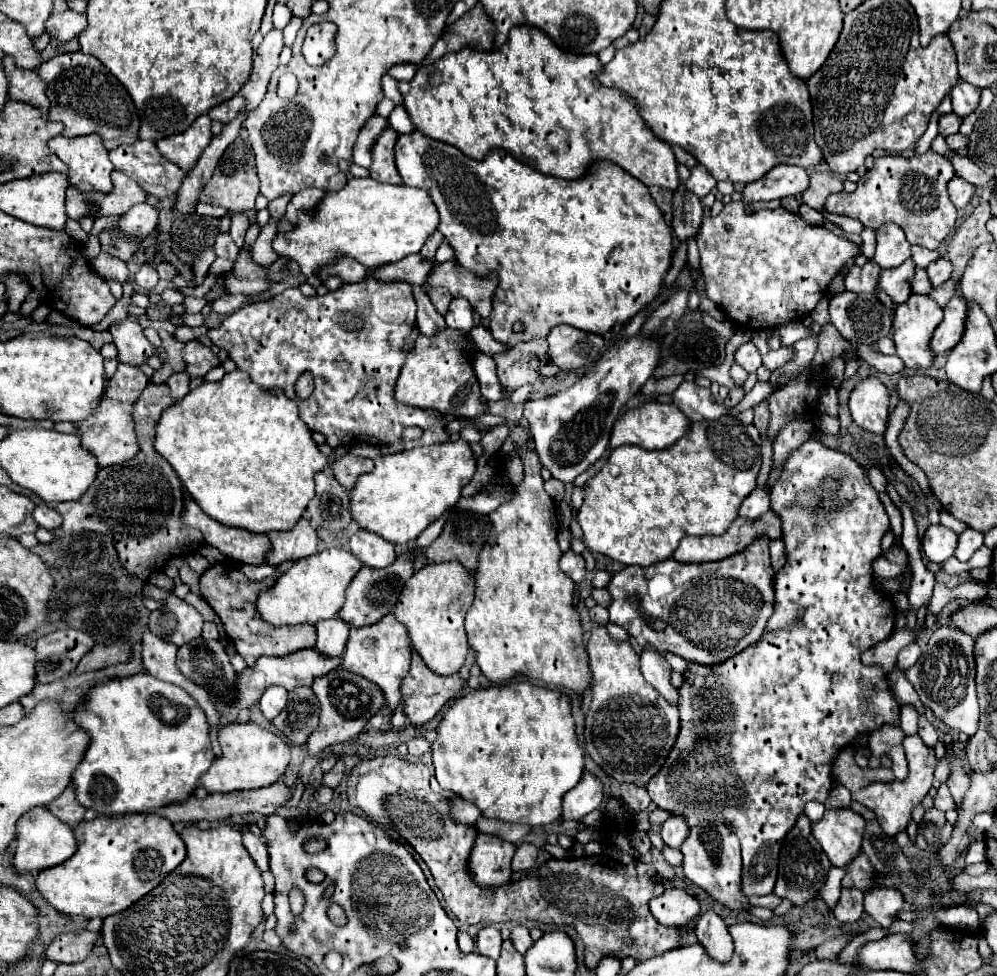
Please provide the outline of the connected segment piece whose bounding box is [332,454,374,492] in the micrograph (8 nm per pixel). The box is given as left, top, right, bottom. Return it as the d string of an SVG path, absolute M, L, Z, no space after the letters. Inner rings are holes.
M344 454L336 460L336 464L332 466L332 474L334 478L350 492L358 480L358 476L366 474L374 470L374 462L370 458L362 458L362 456L354 456L354 454Z

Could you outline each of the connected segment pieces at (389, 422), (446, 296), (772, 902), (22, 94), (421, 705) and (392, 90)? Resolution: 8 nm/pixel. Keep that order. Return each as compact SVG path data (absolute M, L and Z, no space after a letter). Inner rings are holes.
M344 284L338 292L312 298L306 298L298 288L288 288L274 298L246 304L230 314L218 328L208 330L208 338L224 350L240 370L248 372L256 384L268 390L280 386L286 396L298 404L300 418L312 430L322 432L332 448L342 444L392 444L400 440L402 430L408 426L420 426L424 434L418 442L404 442L406 448L438 444L450 438L446 430L448 420L442 412L398 404L394 398L400 368L418 338L416 302L410 294L410 284ZM304 370L310 370L314 376L314 392L310 398L300 400L294 392L294 384Z
M432 288L430 292L430 300L432 300L432 304L434 304L434 308L438 310L438 314L446 314L446 310L448 310L448 304L450 304L450 300L452 300L452 294L450 292L446 292L446 290L442 290L442 288Z
M770 894L770 896L750 896L752 906L764 906L764 908L770 908L770 910L778 908L780 902L782 902L782 898L774 896L774 894Z
M10 56L4 58L4 70L10 80L10 98L22 100L22 102L28 102L28 104L40 108L46 118L50 104L48 104L48 96L46 96L46 82L38 76L38 72L18 68Z
M412 656L412 668L408 676L402 680L402 698L406 700L406 716L412 724L422 726L428 720L432 720L440 708L460 694L464 688L464 680L460 674L440 676L432 672L422 658Z
M388 74L382 76L382 90L384 90L384 96L390 98L394 104L402 104L402 96L398 94L398 86L392 76L388 76Z

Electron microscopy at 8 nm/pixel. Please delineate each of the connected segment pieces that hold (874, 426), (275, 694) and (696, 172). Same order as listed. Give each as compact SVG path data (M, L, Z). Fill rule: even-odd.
M868 376L860 380L854 386L848 400L848 408L852 412L854 422L860 428L878 436L886 432L888 404L890 404L888 386L882 384L876 376Z
M268 686L262 692L262 698L260 698L258 704L260 704L262 714L268 720L272 720L272 718L276 718L284 710L286 702L288 702L288 690L284 686Z
M698 164L694 170L691 170L691 175L686 186L688 186L688 191L692 192L692 194L702 198L702 196L710 194L716 188L716 180L710 178L708 170Z

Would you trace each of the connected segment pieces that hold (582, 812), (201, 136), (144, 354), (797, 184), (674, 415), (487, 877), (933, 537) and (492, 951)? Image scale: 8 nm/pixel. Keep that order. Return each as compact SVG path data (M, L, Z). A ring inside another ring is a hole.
M584 772L578 786L566 792L562 798L562 820L584 818L602 804L602 798L604 798L602 782L590 772Z
M202 114L194 120L194 124L186 132L174 134L168 138L160 138L160 140L156 140L156 146L166 158L170 158L172 162L178 162L178 166L182 166L182 170L190 172L194 168L194 162L200 158L200 154L212 140L210 124L212 124L212 120L206 114Z
M126 318L124 322L114 322L108 330L114 338L118 360L124 364L142 366L156 352L154 346L144 336L142 326L134 318Z
M774 166L766 176L750 182L742 192L742 202L766 202L784 196L802 194L808 188L808 172L798 166Z
M644 402L640 408L628 410L612 430L610 446L618 448L622 444L634 444L646 450L662 450L666 446L672 446L678 442L678 438L686 436L690 430L690 420L686 414L682 414L674 404L660 404L660 402Z
M478 832L472 852L468 856L468 874L480 888L498 888L510 882L510 860L516 852L512 842L494 834Z
M938 524L938 526L930 526L926 530L926 536L922 538L922 548L930 562L942 564L944 560L948 560L954 554L956 542L958 542L958 534L948 530L946 526Z
M486 926L478 932L478 952L492 958L492 960L498 960L500 956L500 946L502 946L502 938L500 938L500 930L494 928L494 926Z

